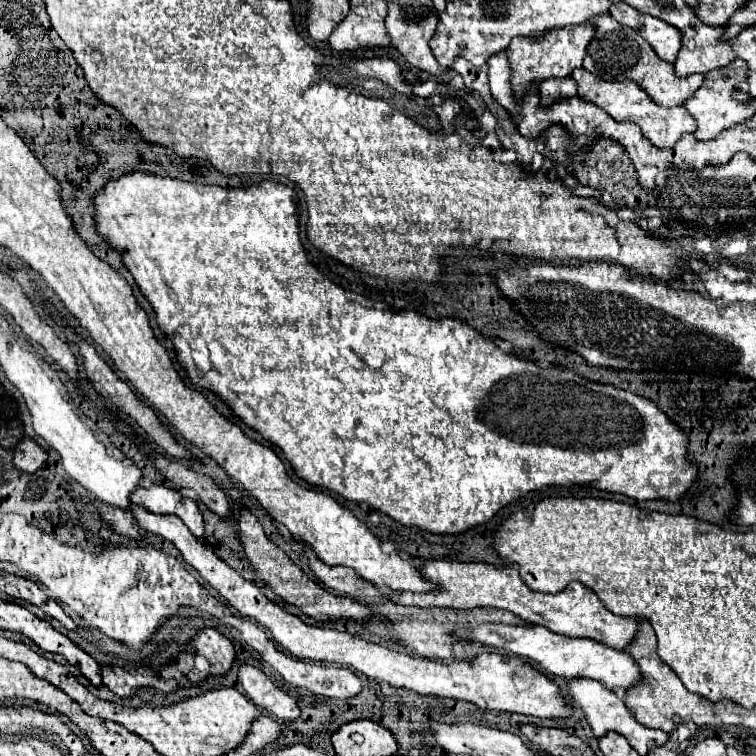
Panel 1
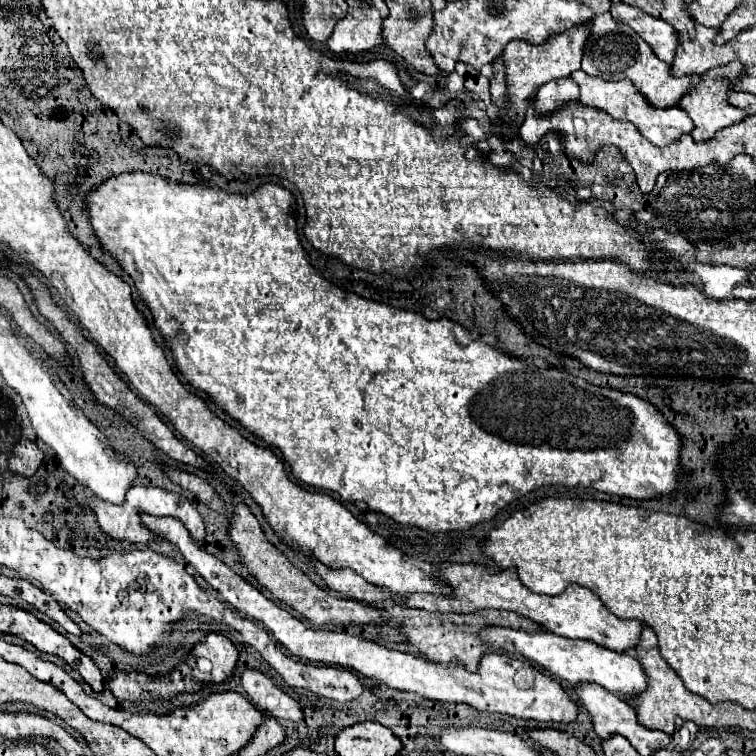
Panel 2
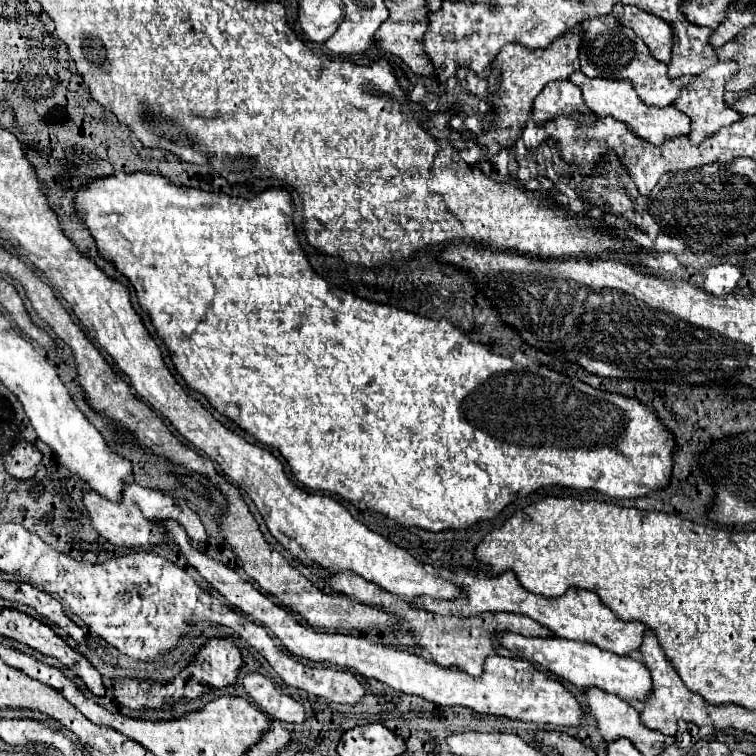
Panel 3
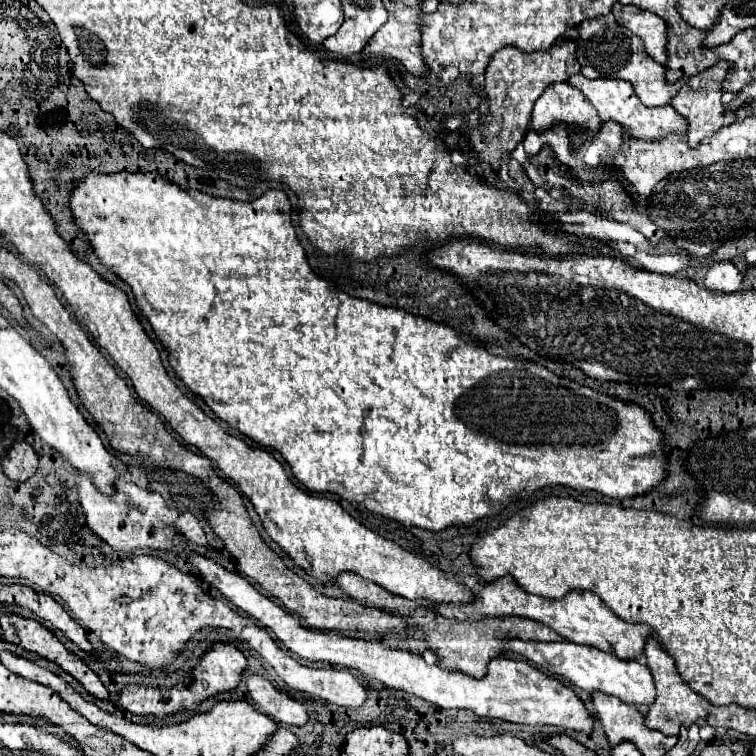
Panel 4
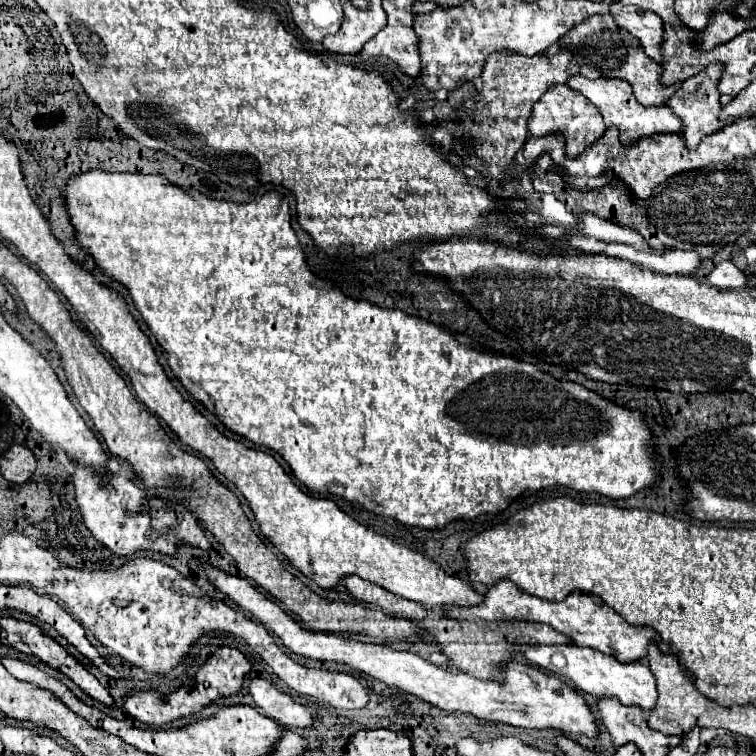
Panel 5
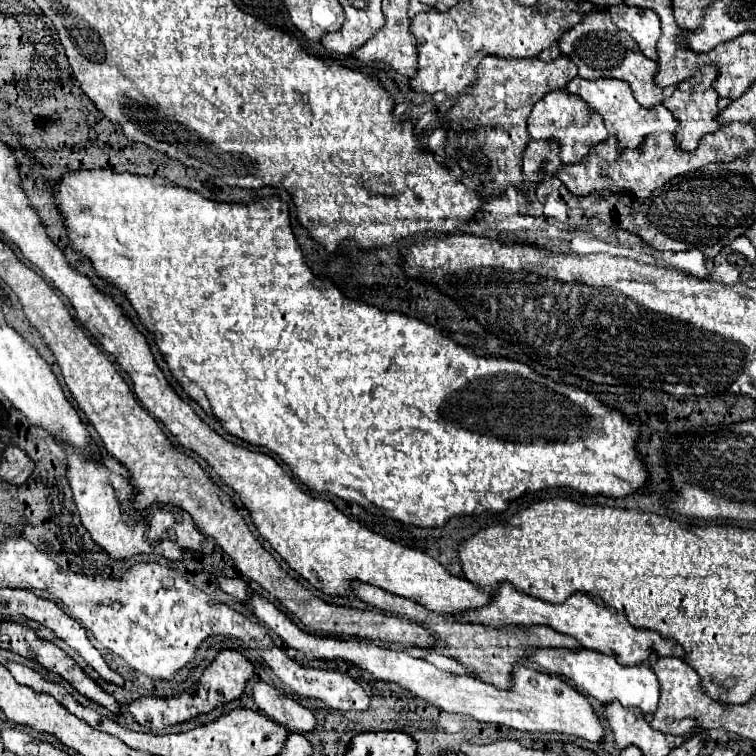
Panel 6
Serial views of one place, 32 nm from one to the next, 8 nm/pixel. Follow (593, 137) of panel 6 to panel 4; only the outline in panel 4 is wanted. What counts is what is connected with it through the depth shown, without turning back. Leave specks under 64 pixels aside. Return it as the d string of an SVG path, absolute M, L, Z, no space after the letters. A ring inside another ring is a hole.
M570 82L550 84L542 92L542 96L534 104L530 124L534 130L546 130L560 120L574 126L584 126L586 130L590 128L590 132L594 132L602 122L596 110L586 102L582 92L578 88L572 88Z

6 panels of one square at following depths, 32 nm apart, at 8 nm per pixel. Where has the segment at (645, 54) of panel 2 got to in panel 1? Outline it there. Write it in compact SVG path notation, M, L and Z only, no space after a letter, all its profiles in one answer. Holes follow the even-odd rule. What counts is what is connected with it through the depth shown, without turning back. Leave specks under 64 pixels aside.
M598 16L594 24L596 24L596 36L588 46L588 52L584 58L584 68L594 72L602 80L614 82L614 80L630 78L630 80L638 82L664 108L682 106L684 100L688 100L688 96L692 96L692 92L696 92L696 88L700 88L700 84L704 84L704 78L706 78L704 74L676 76L674 66L660 60L656 56L656 52L652 52L652 48L648 48L648 42L644 42L644 38L636 30L618 24L610 16L604 16L604 18Z

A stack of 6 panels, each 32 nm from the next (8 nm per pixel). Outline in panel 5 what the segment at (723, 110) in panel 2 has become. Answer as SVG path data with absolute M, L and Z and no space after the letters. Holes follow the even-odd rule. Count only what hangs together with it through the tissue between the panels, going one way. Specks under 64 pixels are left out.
M710 64L708 68L704 68L700 74L688 78L682 82L682 86L676 90L676 94L668 100L668 106L682 118L684 122L684 128L682 132L686 130L686 146L688 148L696 148L700 144L700 140L712 132L718 132L724 124L730 124L730 120L720 120L718 114L720 114L720 92L716 90L716 84L720 82L720 76L722 76L722 70L720 64Z

